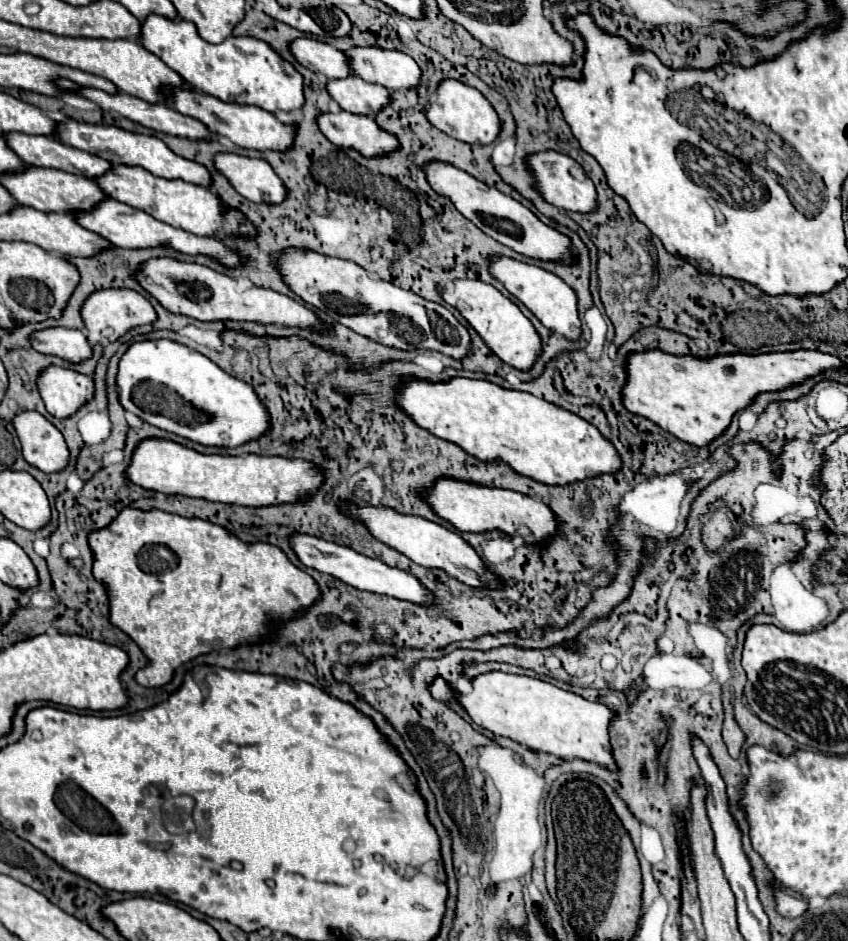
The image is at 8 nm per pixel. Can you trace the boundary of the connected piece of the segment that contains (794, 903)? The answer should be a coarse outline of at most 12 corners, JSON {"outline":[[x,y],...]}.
{"outline":[[771,883],[777,907],[784,917],[796,918],[808,910],[805,900],[780,891]]}

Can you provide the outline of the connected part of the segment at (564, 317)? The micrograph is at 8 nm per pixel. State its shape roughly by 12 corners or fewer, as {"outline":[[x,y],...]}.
{"outline":[[508,257],[490,273],[538,321],[580,339],[578,297],[560,277]]}

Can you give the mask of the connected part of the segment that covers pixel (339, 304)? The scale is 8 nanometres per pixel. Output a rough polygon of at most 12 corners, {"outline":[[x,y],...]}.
{"outline":[[286,251],[306,303],[376,343],[472,353],[468,329],[356,263]]}

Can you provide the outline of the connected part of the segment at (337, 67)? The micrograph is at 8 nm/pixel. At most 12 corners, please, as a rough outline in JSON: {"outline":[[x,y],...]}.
{"outline":[[304,37],[290,49],[304,67],[328,79],[352,75],[348,55]]}

